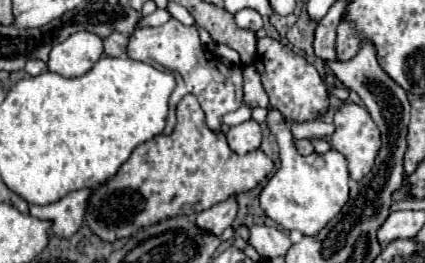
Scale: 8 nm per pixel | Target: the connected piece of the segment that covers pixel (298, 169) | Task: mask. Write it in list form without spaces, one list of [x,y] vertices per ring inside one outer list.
[[[269,111],[267,123],[271,133],[277,137],[279,153],[281,153],[281,167],[273,173],[273,177],[263,187],[259,201],[267,217],[279,223],[287,231],[301,231],[303,235],[319,233],[347,203],[349,197],[349,169],[347,159],[329,149],[327,153],[311,153],[307,157],[299,155],[293,145],[289,145],[289,129],[285,121],[279,117],[279,111]]]

